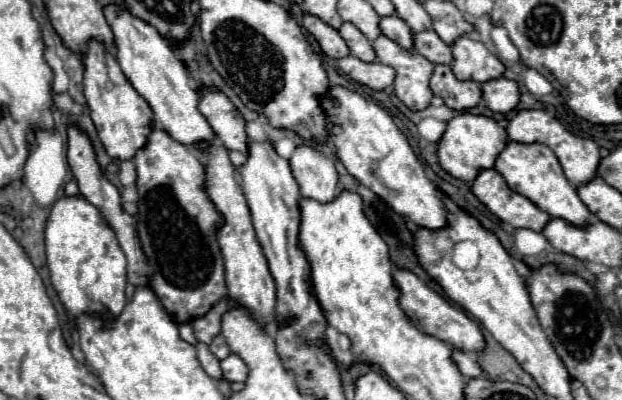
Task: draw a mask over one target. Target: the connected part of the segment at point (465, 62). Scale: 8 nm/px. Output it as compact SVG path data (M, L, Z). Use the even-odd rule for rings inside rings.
M460 36L452 42L452 72L460 80L474 80L474 82L488 82L504 74L502 62L478 40L468 36Z

